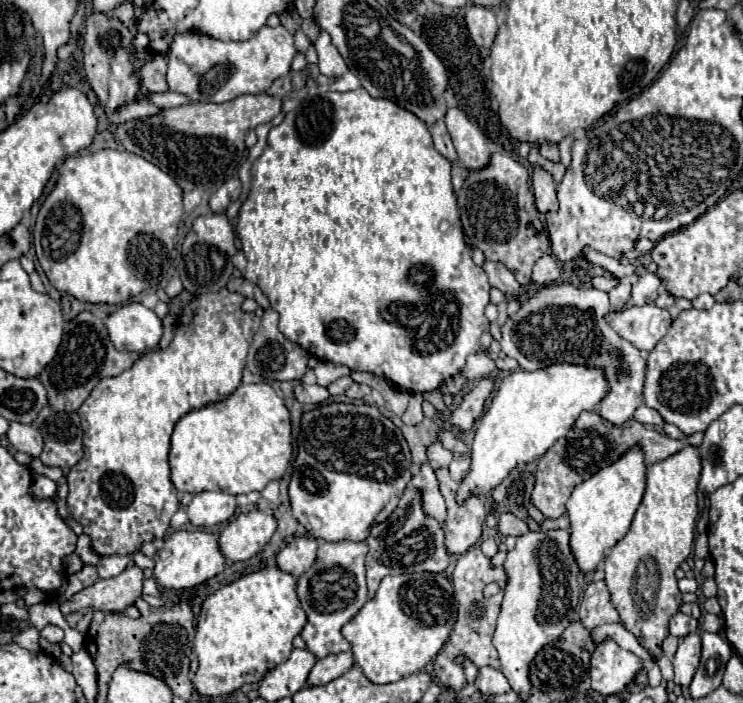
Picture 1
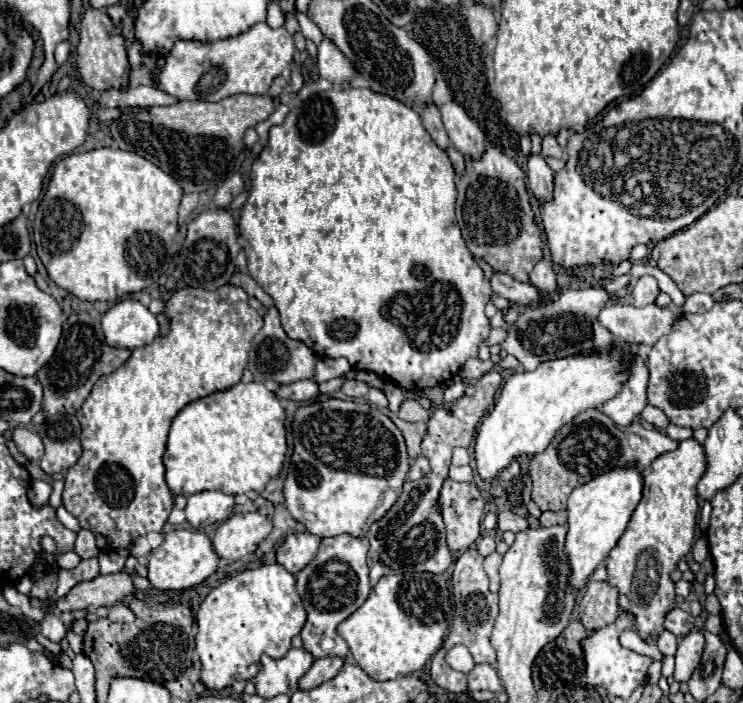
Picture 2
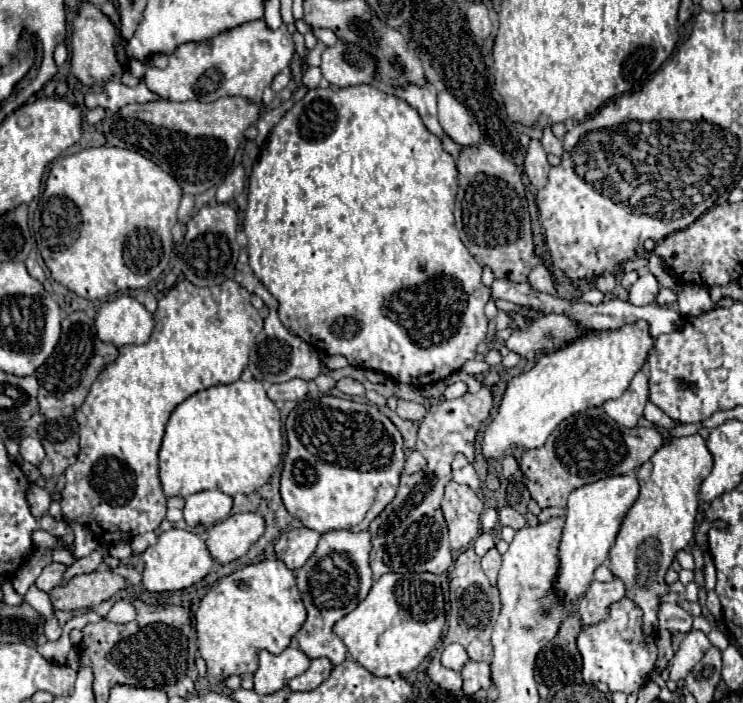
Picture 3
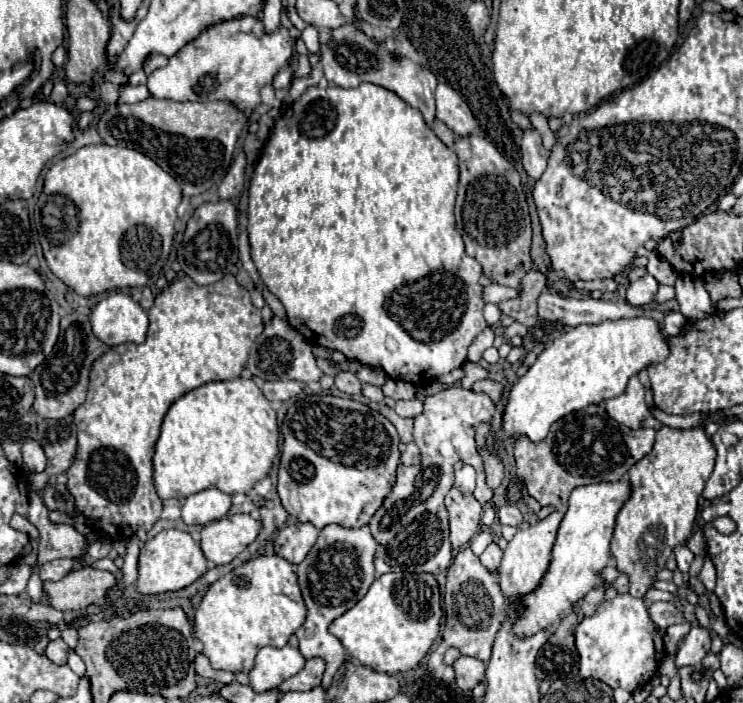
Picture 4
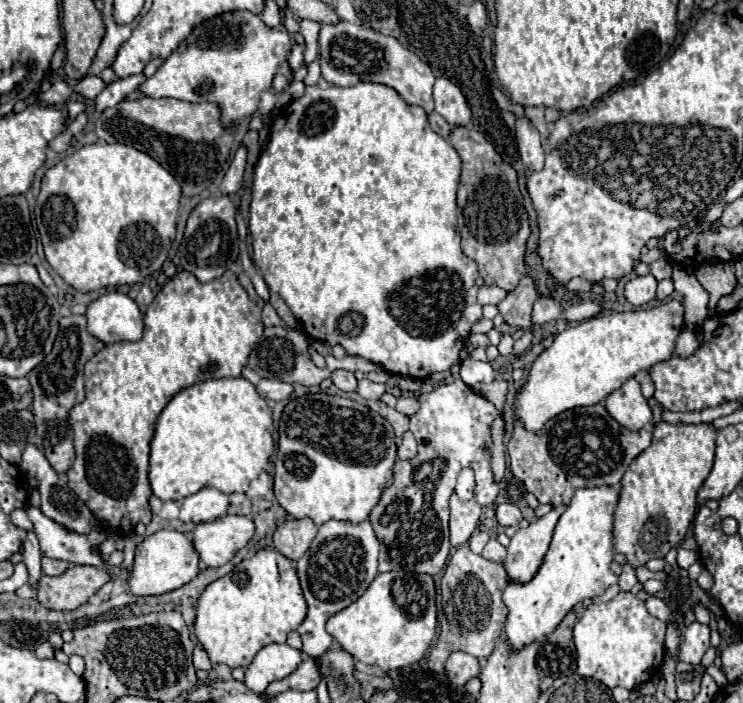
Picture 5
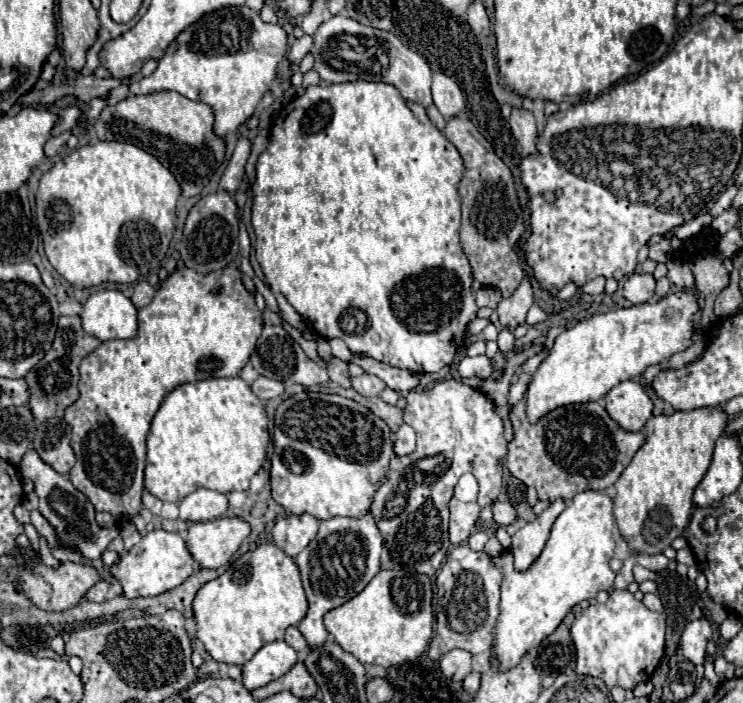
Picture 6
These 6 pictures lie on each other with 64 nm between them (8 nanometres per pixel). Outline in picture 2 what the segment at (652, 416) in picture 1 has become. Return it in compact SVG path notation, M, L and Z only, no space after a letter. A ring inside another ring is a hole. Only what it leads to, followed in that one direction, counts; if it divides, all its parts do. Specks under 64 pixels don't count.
M650 404L642 410L640 418L642 418L642 420L646 420L646 422L650 422L650 424L654 424L654 426L656 426L656 428L660 428L660 430L664 430L664 428L670 424L670 420L666 418L666 414L664 414L660 408L650 406Z

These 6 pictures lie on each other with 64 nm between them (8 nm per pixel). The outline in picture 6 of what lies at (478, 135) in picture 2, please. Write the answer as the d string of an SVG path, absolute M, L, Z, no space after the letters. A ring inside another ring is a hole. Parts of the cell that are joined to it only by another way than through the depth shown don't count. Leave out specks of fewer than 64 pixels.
M434 72L432 76L432 100L444 118L460 116L466 108L466 100L460 86L442 72Z

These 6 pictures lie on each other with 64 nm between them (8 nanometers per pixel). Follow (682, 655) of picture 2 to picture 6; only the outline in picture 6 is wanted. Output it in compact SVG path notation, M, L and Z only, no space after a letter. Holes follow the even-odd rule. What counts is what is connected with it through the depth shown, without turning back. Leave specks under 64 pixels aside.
M706 618L690 622L684 628L682 638L680 638L680 648L682 648L684 658L694 664L704 664L708 638L712 638L712 626Z

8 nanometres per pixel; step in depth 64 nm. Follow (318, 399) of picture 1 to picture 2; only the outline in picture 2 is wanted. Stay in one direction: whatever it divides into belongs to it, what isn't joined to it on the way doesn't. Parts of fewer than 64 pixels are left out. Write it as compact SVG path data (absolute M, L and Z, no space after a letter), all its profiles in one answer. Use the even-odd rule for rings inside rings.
M296 380L292 384L280 386L274 396L278 400L296 400L296 402L308 402L318 396L318 384L314 380Z

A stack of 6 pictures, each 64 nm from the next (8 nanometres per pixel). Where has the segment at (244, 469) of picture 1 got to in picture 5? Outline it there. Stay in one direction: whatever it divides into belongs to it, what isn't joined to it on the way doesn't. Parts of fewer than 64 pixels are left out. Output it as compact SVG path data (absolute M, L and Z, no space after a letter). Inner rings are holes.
M244 378L206 380L176 392L168 400L166 408L160 412L154 426L154 436L150 440L148 482L152 494L158 496L162 502L182 502L186 496L202 488L216 488L224 494L246 492L248 484L260 476L270 460L270 454L274 450L272 430L272 410L268 408L266 400L256 392L254 384Z

